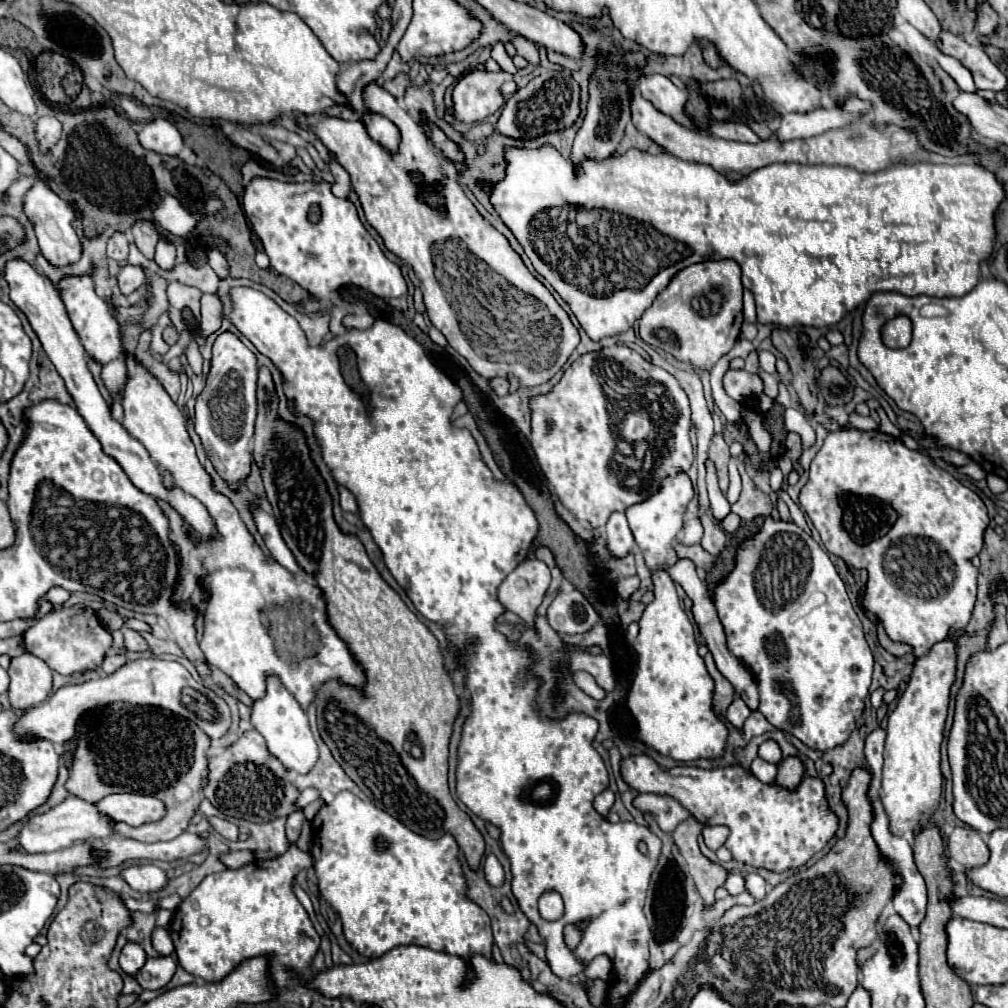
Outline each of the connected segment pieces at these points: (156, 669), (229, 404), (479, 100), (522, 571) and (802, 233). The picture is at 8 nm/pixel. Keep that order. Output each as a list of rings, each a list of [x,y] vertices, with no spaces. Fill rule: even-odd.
[[[140,657],[136,661],[126,661],[112,675],[106,675],[106,677],[100,677],[100,679],[94,679],[94,681],[86,681],[86,683],[60,687],[44,703],[28,709],[24,715],[18,717],[18,721],[14,723],[14,735],[22,741],[46,739],[50,743],[66,743],[74,735],[76,721],[84,711],[94,709],[94,707],[104,707],[104,705],[110,705],[114,701],[124,701],[124,703],[132,703],[132,705],[154,705],[154,707],[168,709],[168,711],[172,711],[176,715],[182,715],[185,719],[196,723],[210,739],[220,739],[230,727],[228,705],[220,697],[216,697],[210,689],[206,689],[200,681],[194,681],[190,677],[190,673],[180,663],[162,661],[162,659],[156,659],[156,657]],[[184,687],[192,687],[192,689],[200,691],[202,695],[206,695],[214,703],[214,707],[218,711],[218,717],[214,721],[202,720],[186,707],[182,707],[180,695],[182,695]]]
[[[220,333],[212,349],[212,367],[204,391],[196,399],[194,429],[202,439],[206,455],[214,469],[232,487],[250,473],[252,463],[252,435],[256,419],[256,355],[252,349],[232,333]]]
[[[472,71],[464,75],[452,93],[456,119],[464,123],[476,123],[496,113],[502,107],[500,87],[510,79],[514,77],[506,71]]]
[[[536,557],[524,559],[500,585],[500,603],[534,629],[536,607],[550,585],[550,569]]]
[[[542,145],[536,149],[528,147],[508,147],[504,149],[506,159],[506,177],[498,183],[482,183],[490,185],[488,197],[492,207],[496,209],[502,223],[514,233],[524,253],[532,261],[536,273],[544,277],[554,291],[570,305],[574,317],[580,327],[592,341],[600,341],[604,337],[614,337],[626,333],[640,315],[652,305],[658,293],[672,281],[672,277],[686,269],[688,265],[702,263],[704,259],[734,259],[742,269],[742,287],[752,291],[756,303],[756,321],[762,325],[776,325],[782,329],[790,327],[830,327],[836,325],[846,313],[866,303],[876,291],[896,291],[908,297],[914,295],[930,295],[930,297],[962,297],[974,289],[980,281],[978,263],[992,255],[994,247],[994,213],[1004,201],[1004,189],[994,177],[994,173],[980,167],[978,158],[972,156],[956,157],[955,161],[947,161],[940,155],[931,156],[927,162],[909,163],[894,162],[886,169],[876,173],[860,173],[850,167],[832,167],[832,165],[800,165],[800,163],[772,163],[752,171],[740,181],[730,181],[726,175],[718,173],[710,165],[682,161],[668,151],[664,153],[648,153],[640,149],[628,149],[622,155],[612,155],[602,161],[584,159],[578,165],[568,157],[562,157],[552,145]]]

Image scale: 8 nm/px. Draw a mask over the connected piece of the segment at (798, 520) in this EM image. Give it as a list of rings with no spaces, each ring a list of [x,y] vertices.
[[[780,491],[780,493],[778,493],[778,497],[780,497],[780,499],[783,499],[787,504],[790,511],[791,520],[793,520],[793,522],[804,531],[811,534],[811,531],[805,522],[806,519],[804,513],[799,509],[799,506],[792,501],[790,496],[786,495],[786,491]]]

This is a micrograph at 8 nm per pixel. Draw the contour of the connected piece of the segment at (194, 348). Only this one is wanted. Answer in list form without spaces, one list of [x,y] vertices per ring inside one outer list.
[[[192,337],[190,341],[188,341],[188,345],[186,345],[186,359],[188,359],[188,365],[192,367],[192,371],[196,373],[196,375],[202,375],[202,355],[200,355],[200,347],[198,347],[198,343],[196,343],[196,339]]]

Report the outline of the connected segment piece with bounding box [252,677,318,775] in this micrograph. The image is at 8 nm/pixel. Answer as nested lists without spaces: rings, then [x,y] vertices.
[[[276,677],[268,679],[266,697],[254,701],[254,707],[252,707],[252,725],[266,739],[268,751],[282,765],[286,765],[286,769],[298,771],[300,775],[306,775],[306,773],[312,771],[312,767],[318,761],[318,745],[316,745],[314,735],[310,731],[308,717],[302,711],[302,707],[298,705],[298,701],[282,687],[282,683]]]

